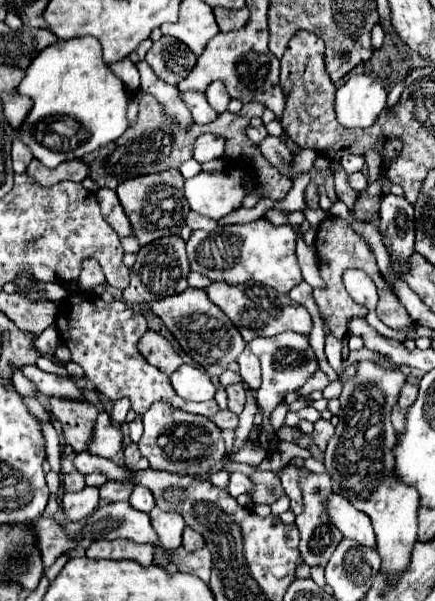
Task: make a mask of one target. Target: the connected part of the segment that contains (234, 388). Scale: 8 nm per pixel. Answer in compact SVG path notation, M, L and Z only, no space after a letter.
M232 384L226 388L228 392L228 410L234 412L234 414L240 414L244 410L244 404L246 404L246 392L244 392L244 386L242 384Z

